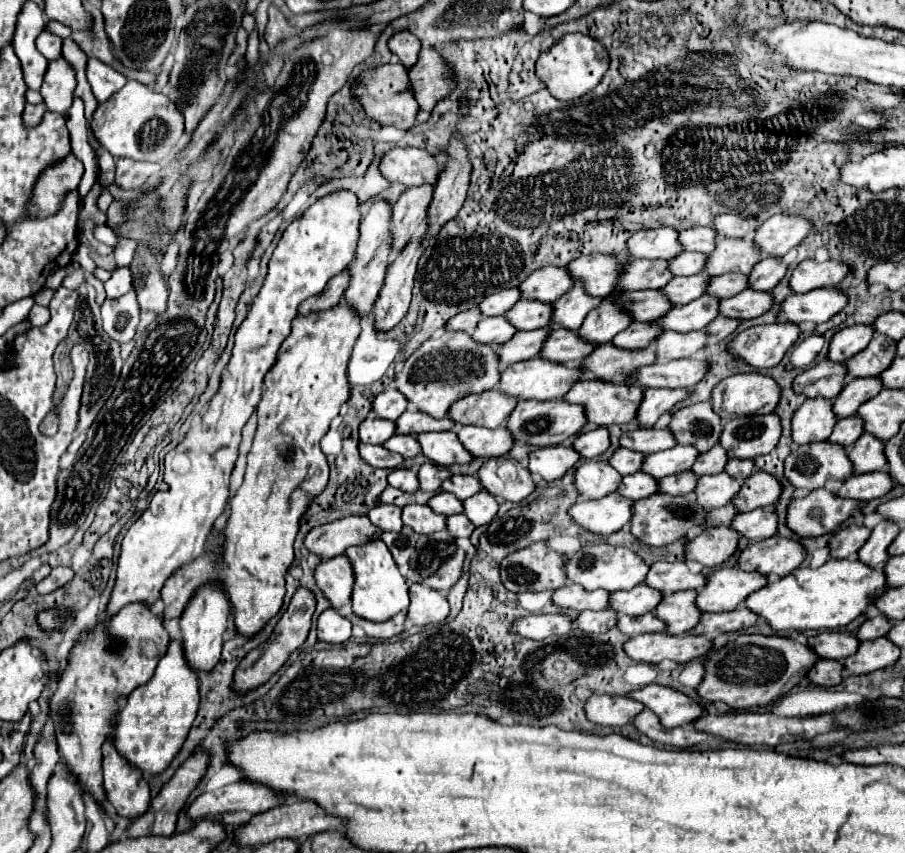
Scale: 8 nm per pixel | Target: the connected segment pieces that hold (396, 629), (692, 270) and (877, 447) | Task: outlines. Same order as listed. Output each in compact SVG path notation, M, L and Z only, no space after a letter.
M401 611L401 613L397 613L393 619L383 621L383 623L365 621L365 619L359 619L359 617L355 617L355 615L349 615L349 619L351 619L353 623L357 623L357 625L361 625L367 637L387 641L387 639L393 639L393 637L397 637L397 635L401 635L401 633L403 633L407 613L405 613L405 611Z
M683 251L675 259L671 259L669 269L673 271L673 275L695 275L695 273L703 271L705 263L707 263L707 255L705 253Z
M863 433L853 449L849 449L849 459L853 461L855 473L871 473L871 471L883 471L887 465L885 453L883 453L883 441L879 437L871 437L869 433Z

